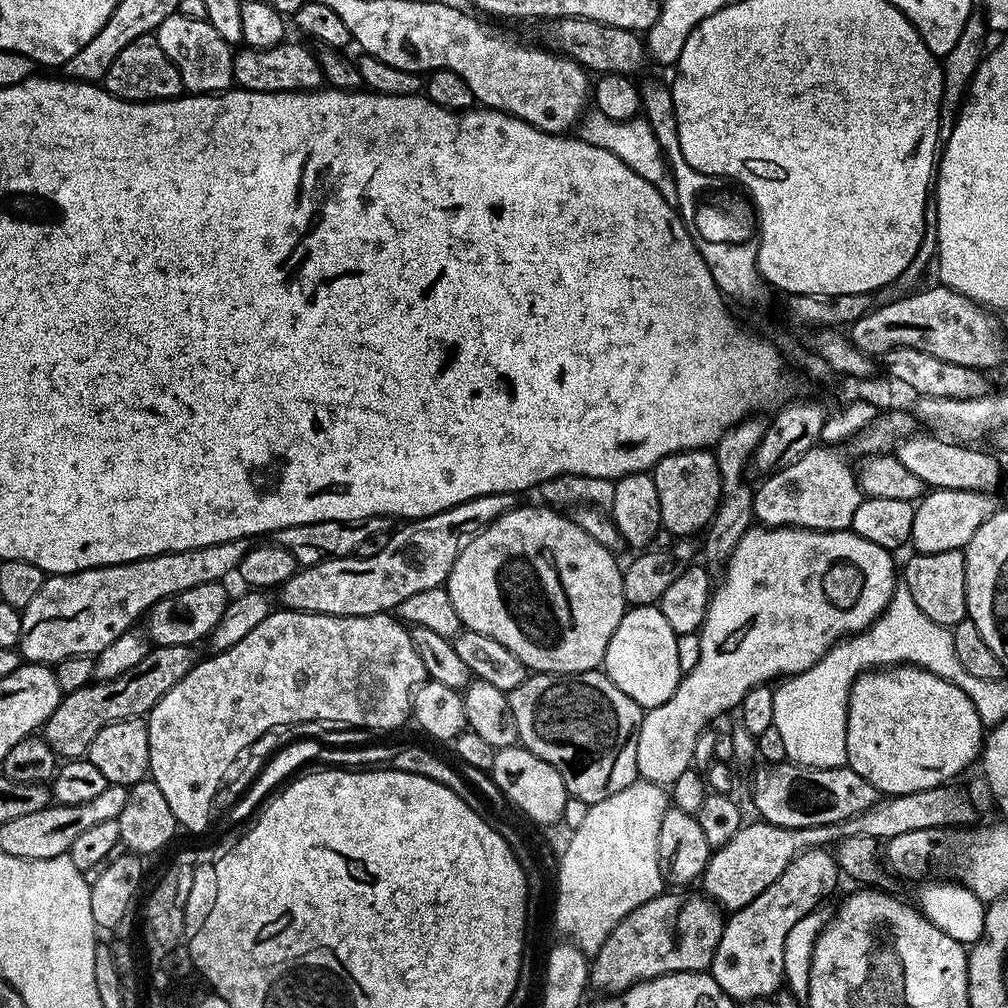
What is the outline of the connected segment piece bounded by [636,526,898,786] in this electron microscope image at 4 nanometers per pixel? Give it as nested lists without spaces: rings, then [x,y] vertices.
[[[752,526],[748,532],[742,534],[741,541],[734,546],[729,554],[728,563],[724,568],[722,579],[715,585],[712,599],[708,602],[704,625],[700,627],[699,638],[701,653],[698,654],[698,663],[694,670],[683,673],[680,677],[680,685],[662,702],[662,706],[654,706],[645,711],[642,718],[642,726],[638,730],[638,766],[636,767],[639,779],[649,780],[661,786],[670,786],[678,774],[682,774],[687,768],[692,767],[692,755],[694,754],[694,742],[698,742],[698,734],[702,734],[709,727],[708,720],[716,720],[727,708],[739,709],[742,698],[750,694],[760,684],[771,685],[781,678],[797,676],[799,672],[810,670],[821,658],[830,651],[839,640],[845,640],[853,636],[855,632],[861,632],[863,628],[869,628],[877,618],[884,613],[886,606],[892,597],[892,591],[898,583],[898,564],[892,561],[893,553],[882,546],[874,546],[874,542],[866,542],[857,532],[845,530],[843,532],[819,532],[813,528],[765,528]]]

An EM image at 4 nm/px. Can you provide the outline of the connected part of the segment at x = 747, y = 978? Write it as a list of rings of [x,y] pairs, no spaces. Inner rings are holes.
[[[827,847],[806,850],[799,854],[783,870],[778,878],[754,902],[747,904],[745,908],[735,909],[727,917],[722,938],[718,942],[718,950],[714,950],[710,975],[722,986],[727,996],[731,996],[737,1002],[749,1002],[755,999],[772,998],[781,991],[784,979],[784,951],[790,943],[792,931],[823,902],[828,896],[828,860],[830,864],[830,852]]]

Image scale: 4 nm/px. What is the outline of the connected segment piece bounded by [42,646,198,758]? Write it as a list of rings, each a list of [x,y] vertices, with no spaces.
[[[156,646],[133,666],[126,674],[118,674],[118,678],[96,680],[85,688],[67,693],[60,705],[50,714],[44,723],[42,735],[45,742],[52,747],[60,758],[80,758],[87,753],[90,742],[94,742],[94,734],[106,726],[119,720],[135,720],[147,717],[153,706],[186,674],[192,665],[197,663],[193,649],[189,646]]]

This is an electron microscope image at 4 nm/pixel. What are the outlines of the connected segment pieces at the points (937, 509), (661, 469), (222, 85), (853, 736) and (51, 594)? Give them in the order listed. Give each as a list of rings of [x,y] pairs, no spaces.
[[[933,488],[920,497],[914,514],[911,547],[922,554],[942,554],[942,550],[963,550],[974,538],[978,526],[998,510],[997,497],[991,492]]]
[[[695,448],[692,452],[670,454],[658,462],[651,473],[654,486],[658,486],[658,506],[660,507],[660,523],[675,538],[692,538],[695,532],[703,533],[720,504],[720,478],[716,457],[711,451]]]
[[[177,14],[161,22],[154,35],[158,46],[162,46],[166,58],[170,58],[174,66],[178,66],[178,74],[189,93],[215,94],[229,91],[233,87],[233,49],[207,20],[195,20]]]
[[[897,664],[862,672],[852,684],[848,699],[848,725],[846,726],[847,767],[862,774],[862,778],[866,778],[866,782],[870,782],[870,786],[874,786],[884,796],[914,794],[918,790],[930,790],[947,785],[959,772],[964,772],[971,764],[973,767],[977,763],[985,739],[986,729],[978,718],[978,710],[974,706],[974,702],[970,702],[970,698],[966,698],[966,694],[958,686],[946,682],[946,678],[938,678],[938,674],[934,674],[930,670],[915,668],[912,664]]]
[[[248,540],[218,542],[214,546],[198,546],[181,552],[167,552],[161,556],[151,556],[145,560],[135,560],[129,564],[107,564],[104,568],[87,568],[81,572],[71,572],[65,576],[49,575],[42,590],[32,599],[30,606],[22,609],[22,634],[18,651],[29,664],[55,666],[71,656],[91,656],[106,650],[114,638],[133,627],[136,619],[143,617],[148,609],[159,600],[178,594],[182,590],[191,590],[203,584],[218,584],[227,581],[227,576],[237,571],[246,558],[250,547]]]

